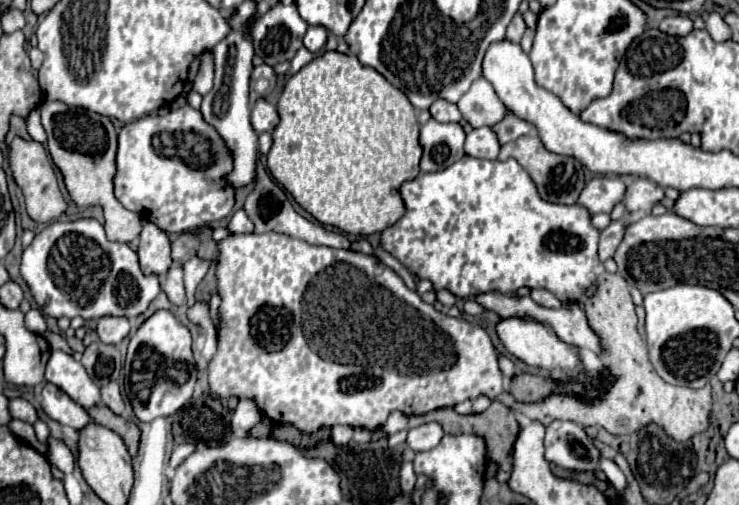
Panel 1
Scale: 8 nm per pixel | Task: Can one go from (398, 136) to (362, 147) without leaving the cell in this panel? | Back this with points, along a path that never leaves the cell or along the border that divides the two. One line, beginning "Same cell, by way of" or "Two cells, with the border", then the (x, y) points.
Same cell, by way of (399, 156), (378, 155)

